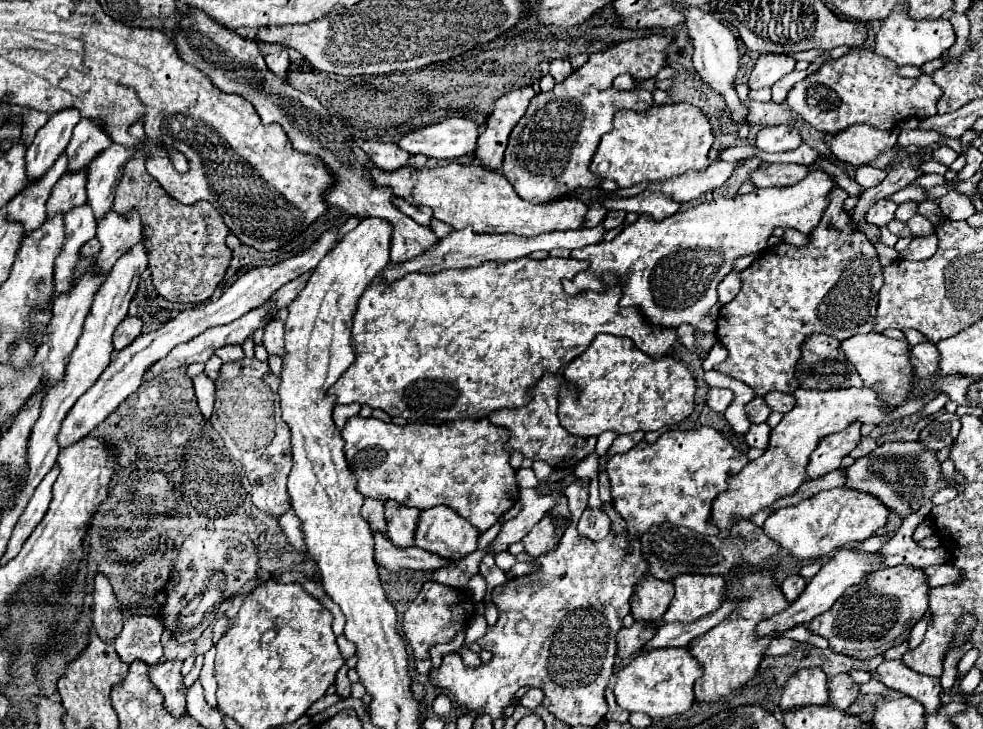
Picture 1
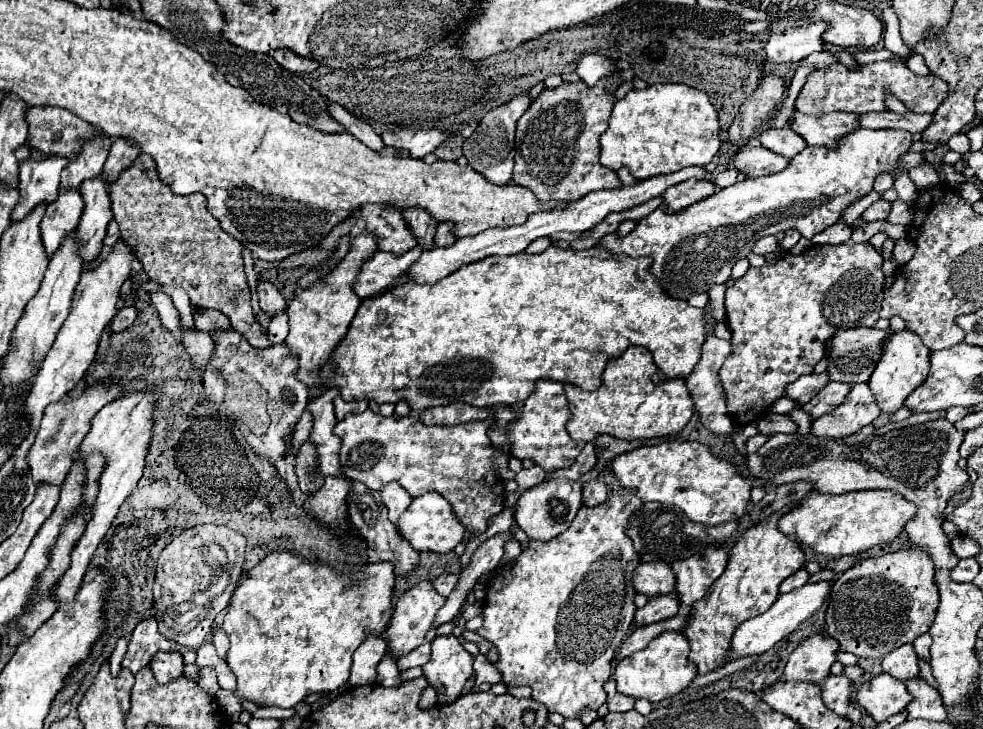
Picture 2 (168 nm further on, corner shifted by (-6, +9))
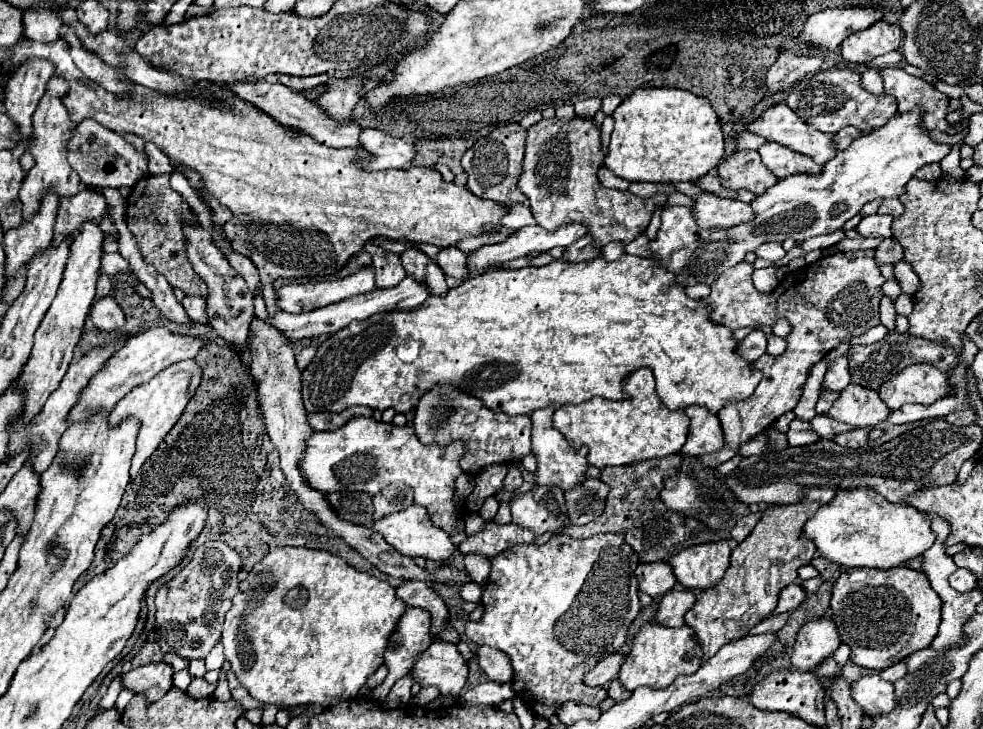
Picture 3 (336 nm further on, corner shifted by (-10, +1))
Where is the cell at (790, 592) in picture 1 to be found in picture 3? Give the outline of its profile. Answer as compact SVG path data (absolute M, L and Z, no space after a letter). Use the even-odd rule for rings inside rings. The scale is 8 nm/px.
M789 584L787 588L781 590L779 600L777 600L777 606L775 606L775 610L773 610L769 616L795 610L795 608L803 602L803 598L805 598L805 590L803 590L799 584Z

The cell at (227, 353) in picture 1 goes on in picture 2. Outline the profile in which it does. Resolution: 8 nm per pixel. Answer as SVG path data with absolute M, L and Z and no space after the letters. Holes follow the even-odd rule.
M205 310L195 314L195 328L213 336L213 332L219 332L221 328L231 328L229 318L223 316L219 310Z

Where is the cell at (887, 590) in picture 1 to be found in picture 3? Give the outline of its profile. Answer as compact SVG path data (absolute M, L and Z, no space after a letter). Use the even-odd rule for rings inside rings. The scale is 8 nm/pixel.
M907 566L891 568L891 570L843 568L841 576L837 578L837 582L833 586L829 614L837 624L841 642L845 642L851 648L851 660L863 668L885 670L885 668L905 660L909 654L913 654L921 648L927 648L933 642L939 622L941 622L941 598L931 588L931 584L923 572L911 570Z

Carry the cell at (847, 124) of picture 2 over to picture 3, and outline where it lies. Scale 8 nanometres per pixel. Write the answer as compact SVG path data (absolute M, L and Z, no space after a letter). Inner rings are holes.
M775 104L771 108L767 108L759 118L755 118L751 124L747 124L745 130L753 132L757 136L763 136L767 142L777 142L781 146L787 146L789 150L795 150L795 152L799 152L803 156L809 156L817 164L825 164L825 162L829 162L835 156L833 134L825 134L825 132L813 128L811 124L803 122L785 104Z

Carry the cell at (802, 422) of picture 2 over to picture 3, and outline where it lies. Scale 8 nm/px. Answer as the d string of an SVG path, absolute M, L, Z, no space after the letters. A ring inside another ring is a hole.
M827 414L825 416L815 416L813 420L811 420L811 426L813 426L813 430L817 432L817 434L821 434L821 438L827 438L827 440L831 440L835 434L839 434L839 432L846 432L852 429L851 426L847 426L847 424L842 422L835 422L833 418L829 418Z

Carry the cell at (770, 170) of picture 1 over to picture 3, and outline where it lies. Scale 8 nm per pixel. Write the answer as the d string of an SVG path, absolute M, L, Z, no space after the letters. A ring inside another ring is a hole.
M741 150L727 156L717 166L717 176L725 188L731 190L749 190L755 196L763 194L767 188L771 188L777 178L763 166L761 156L755 150Z

